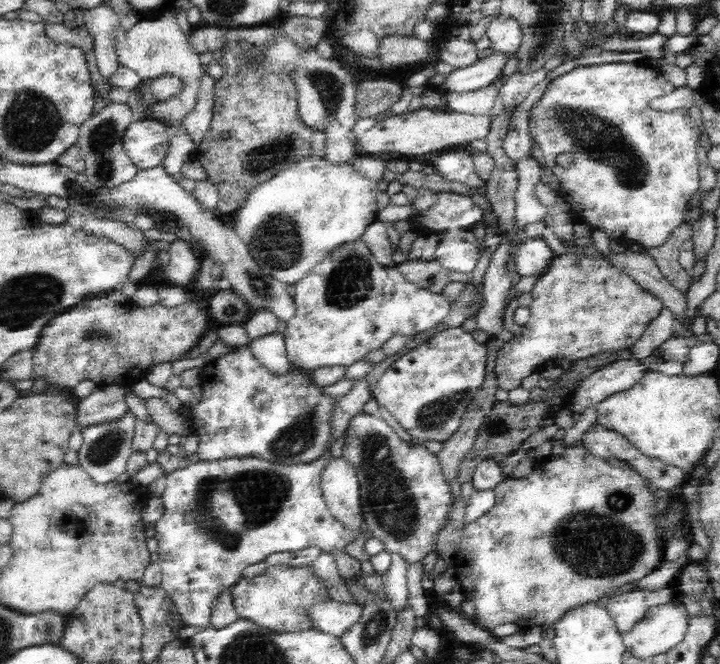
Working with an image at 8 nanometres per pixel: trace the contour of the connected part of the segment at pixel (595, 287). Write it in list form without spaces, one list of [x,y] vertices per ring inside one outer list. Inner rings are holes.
[[[572,253],[555,256],[545,272],[539,276],[530,293],[533,300],[529,308],[529,321],[523,326],[520,335],[503,344],[496,359],[497,385],[508,392],[521,386],[526,376],[539,371],[542,364],[549,360],[559,362],[562,358],[568,358],[578,361],[595,357],[596,353],[617,352],[630,348],[663,308],[663,302],[659,298],[600,256],[584,257]]]

